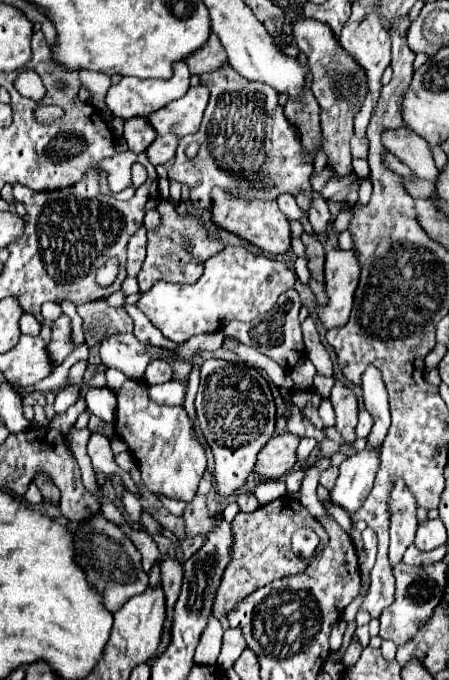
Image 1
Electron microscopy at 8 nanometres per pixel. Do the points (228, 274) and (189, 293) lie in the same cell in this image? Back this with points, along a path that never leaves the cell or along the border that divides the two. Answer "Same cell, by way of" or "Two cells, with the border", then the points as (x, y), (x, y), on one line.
Same cell, by way of (212, 287)

